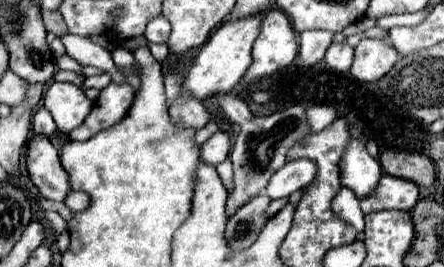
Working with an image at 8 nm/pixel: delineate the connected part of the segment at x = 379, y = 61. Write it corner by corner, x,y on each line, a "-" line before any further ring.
362,38
354,52
352,76
362,82
374,82
382,78
398,60
398,50
388,40

